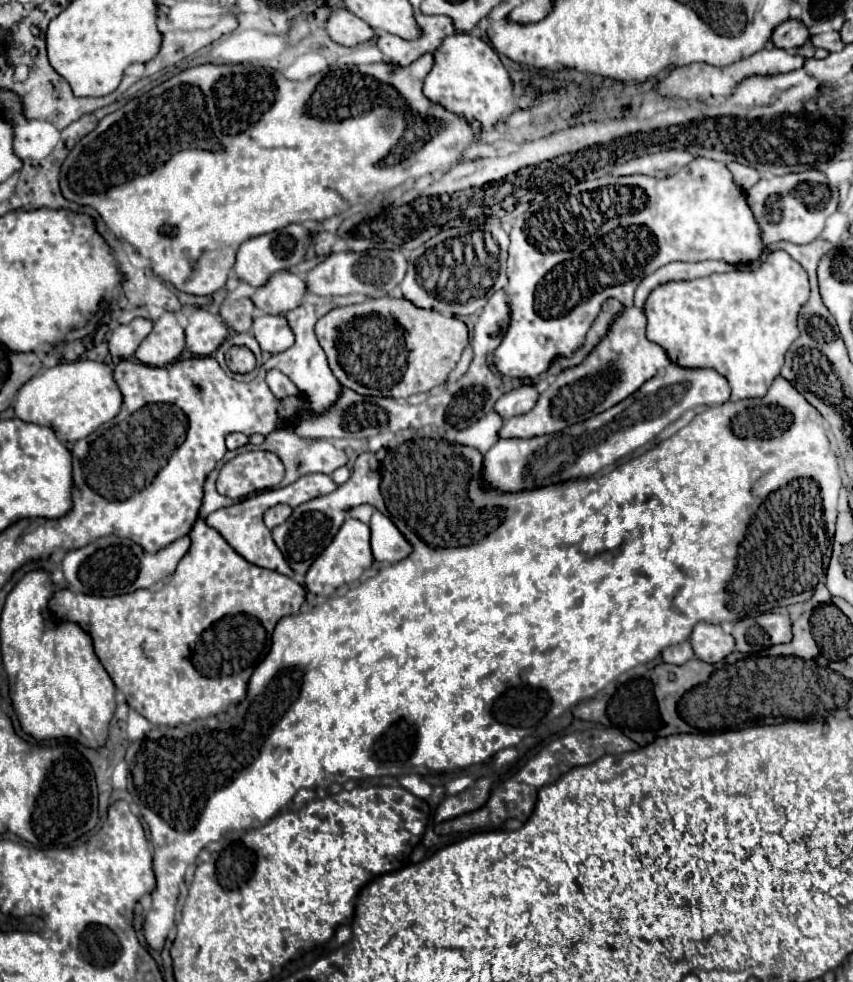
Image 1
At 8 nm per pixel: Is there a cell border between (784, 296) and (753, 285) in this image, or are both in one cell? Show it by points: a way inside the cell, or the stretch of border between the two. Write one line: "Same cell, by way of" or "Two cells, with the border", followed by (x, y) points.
Same cell, by way of (769, 284)

